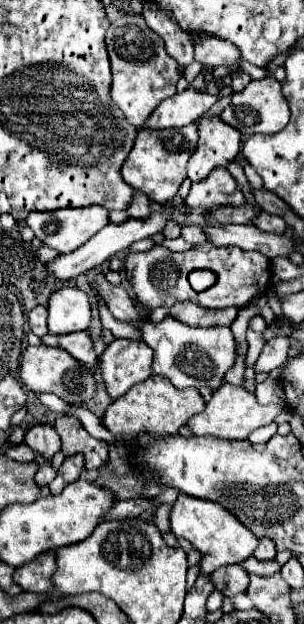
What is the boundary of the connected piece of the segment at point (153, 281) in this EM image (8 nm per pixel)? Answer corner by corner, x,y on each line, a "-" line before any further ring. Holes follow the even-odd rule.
209,241
203,243
203,249
195,247
185,253
173,253
163,245
155,245
145,253
129,251
125,255
125,269
131,275
131,289
137,297
137,303
147,311
153,311
157,307
173,307
177,301
191,301
205,309
245,307
253,297
265,293
271,287
269,279
273,275
271,261
265,255
237,247
215,247
-
195,269
211,269
213,273
217,273
219,283
201,293
193,291
187,275

